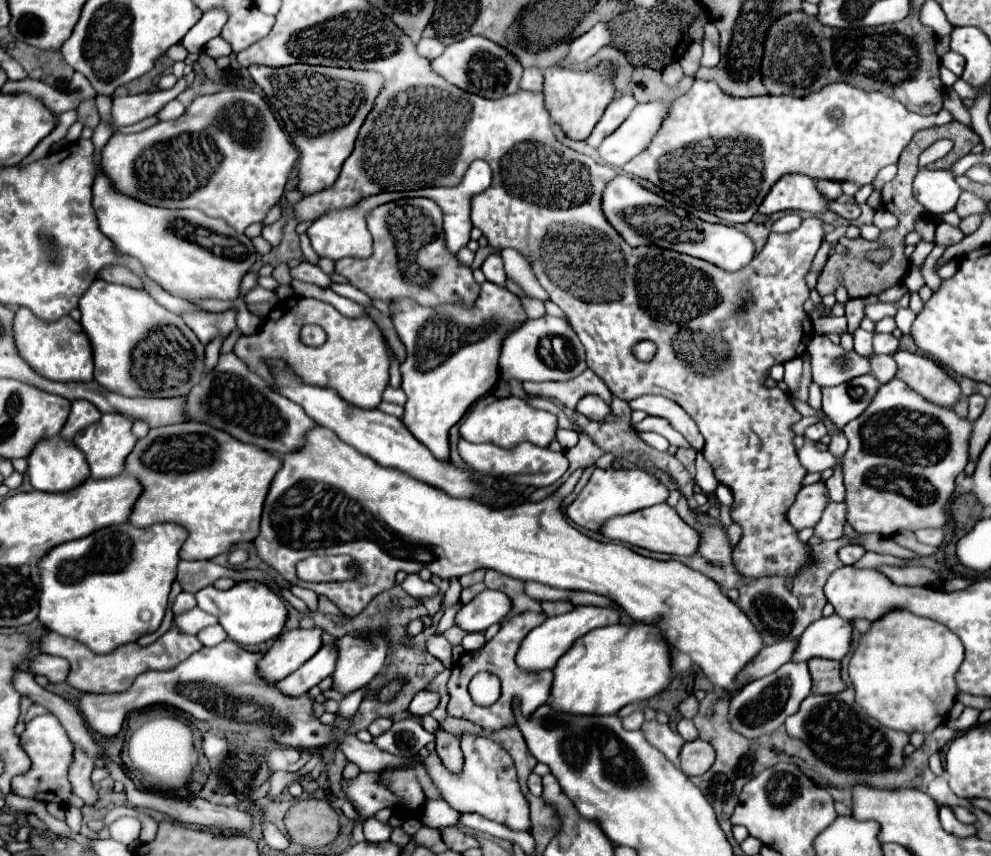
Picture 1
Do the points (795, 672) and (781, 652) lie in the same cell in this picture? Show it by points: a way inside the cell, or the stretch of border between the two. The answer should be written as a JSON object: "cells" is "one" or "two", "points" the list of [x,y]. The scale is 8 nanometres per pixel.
{"cells":"two","points":[[742,685],[762,677],[767,677],[792,660]]}

